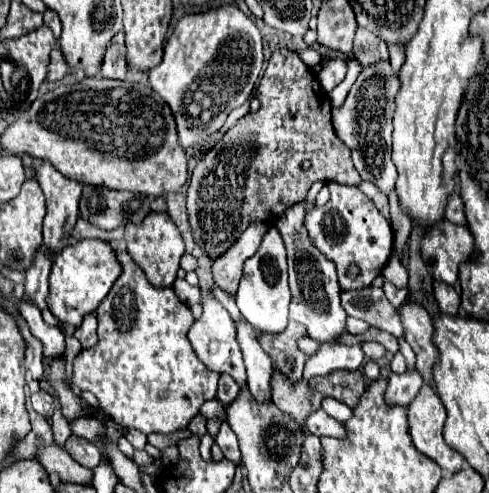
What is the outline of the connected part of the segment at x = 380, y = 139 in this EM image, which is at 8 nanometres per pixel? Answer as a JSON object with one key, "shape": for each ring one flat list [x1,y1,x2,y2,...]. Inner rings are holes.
{"shape":[[380,60,376,64,362,66,362,72,358,74,356,82,352,84,342,106,332,108,334,130,336,130,338,138,350,148,356,170,360,172,360,176,364,180,374,182,386,194,394,188,394,182,396,182,396,166,390,160,390,150,392,150,394,96,398,94,398,90,394,86,398,86,398,80,390,80,390,76,394,76,390,60],[382,68,386,68,386,76,382,76],[366,80,386,80,386,92,382,92,382,100,378,100,378,104,370,104,370,108,366,108,366,104,362,104,362,88,366,88]]}

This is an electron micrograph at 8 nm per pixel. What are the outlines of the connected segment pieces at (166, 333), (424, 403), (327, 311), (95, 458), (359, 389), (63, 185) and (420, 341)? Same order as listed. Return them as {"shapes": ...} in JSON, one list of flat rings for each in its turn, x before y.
{"shapes":[[[116,250,116,256,122,264,122,274,96,310,98,344,90,350,82,350,76,356,72,384,78,384,80,390,92,392,98,398,100,408,122,428,136,428,144,434,172,434,186,428,190,418,198,414,200,406,216,396,220,374,208,370,192,350,186,332,190,330,190,324,194,324,194,316,190,308,174,294,174,288,152,286,128,252]],[[422,384,418,396,408,406,410,436,418,452,432,458,446,472,454,474,462,468,464,458,452,450,442,438,442,426,446,420,446,408,440,402,432,386]],[[306,200,292,204,276,222,286,250,288,250,288,272,290,272,290,290,292,290,292,302,290,302,290,318,304,324,308,328,310,338,316,342,336,342,336,336,346,332,346,312,340,306,340,284,338,274,332,260,326,260,318,248,314,248,312,240,308,238,308,232,304,228,304,216,308,212]],[[72,436,68,442,66,442,66,452,82,466,86,468,96,468,100,462,102,462,102,456,100,456,100,450,86,438,80,438,80,436]],[[274,368,274,376,272,376,270,386,272,386,272,402,282,412,296,418,302,426,304,426,306,416,312,412,312,408,316,410,320,406,324,396,338,396,338,402,344,402,346,406,354,408,366,390,365,377,359,370,336,370,326,376,316,376,310,380,298,380,298,384,290,384,290,380,286,380,286,376,280,376,280,372]],[[40,160,34,162,34,170,36,170,36,180,40,182,44,194,46,194,46,216,44,216,44,248,48,252,60,252,66,246,66,234,72,232,76,220,78,220,78,202,80,202,80,194,82,194,82,182,70,180,66,176,62,176,50,162]],[[404,302,398,308,404,326,404,340,416,352,416,368,424,376,424,380,432,382,432,366,438,360,438,352,432,344,434,326,430,322,428,312,416,302]]]}

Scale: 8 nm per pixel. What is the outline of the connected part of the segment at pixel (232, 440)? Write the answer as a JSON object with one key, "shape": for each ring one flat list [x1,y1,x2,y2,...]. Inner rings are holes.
{"shape":[[222,422,222,424,220,424,220,430,218,430,218,434,216,434,214,440,216,440,216,444,222,448,222,452,224,452,224,456,226,456,228,460,232,460,234,464,240,462,240,448,238,448,236,436,234,436,232,428,228,426,228,422]]}

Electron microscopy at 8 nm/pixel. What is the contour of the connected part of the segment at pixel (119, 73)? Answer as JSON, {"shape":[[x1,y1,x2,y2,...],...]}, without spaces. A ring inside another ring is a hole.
{"shape":[[118,32,106,48,106,56,104,56,104,64,102,64,102,76,114,78,114,80,124,80,126,72,128,72,128,64,126,64,124,32]]}

